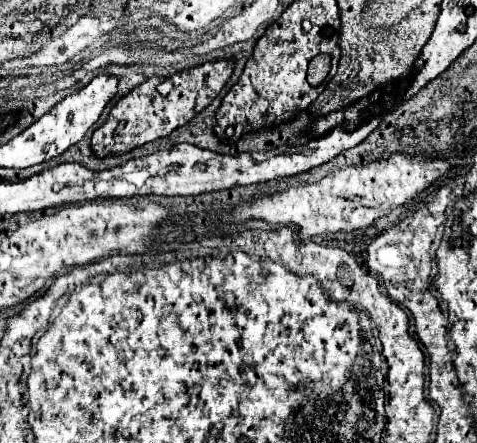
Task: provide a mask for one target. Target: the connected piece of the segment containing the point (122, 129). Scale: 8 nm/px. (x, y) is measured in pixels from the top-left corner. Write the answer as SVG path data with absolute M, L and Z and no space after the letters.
M233 60L205 62L203 66L183 70L169 78L169 82L173 84L173 90L167 96L161 96L157 92L157 84L161 84L163 78L145 80L141 86L133 88L127 96L123 96L109 112L107 122L93 132L93 138L91 138L93 154L99 158L107 158L113 154L125 154L137 146L169 136L173 130L187 124L195 114L199 114L203 108L207 108L217 98L221 88L231 78L231 72L233 72Z

